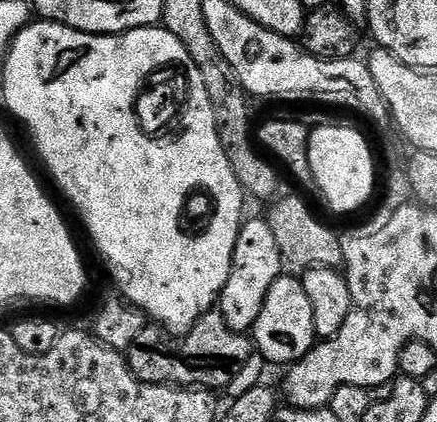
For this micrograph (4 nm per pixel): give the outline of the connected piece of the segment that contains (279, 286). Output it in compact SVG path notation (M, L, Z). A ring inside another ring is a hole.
M282 275L271 283L271 291L267 291L267 299L263 303L263 311L259 311L259 319L253 324L251 340L256 352L265 357L266 362L288 367L294 361L303 359L312 351L319 338L315 331L315 315L311 311L311 299L303 291L301 277Z

